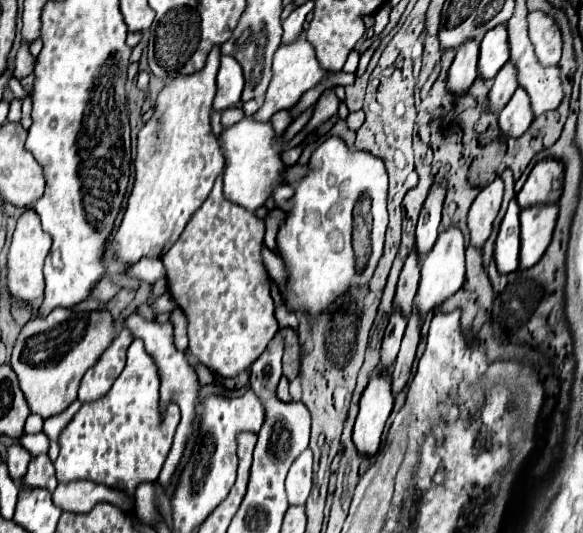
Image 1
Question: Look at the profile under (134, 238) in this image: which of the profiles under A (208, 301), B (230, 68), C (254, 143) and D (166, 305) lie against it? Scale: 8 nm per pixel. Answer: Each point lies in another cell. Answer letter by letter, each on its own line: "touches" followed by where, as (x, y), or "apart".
A: touches (191, 217)
B: touches (215, 82)
C: touches (222, 154)
D: apart

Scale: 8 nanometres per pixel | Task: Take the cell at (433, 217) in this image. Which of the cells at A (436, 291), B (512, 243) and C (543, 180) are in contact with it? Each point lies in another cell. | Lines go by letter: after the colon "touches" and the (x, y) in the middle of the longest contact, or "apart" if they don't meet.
A: touches (433, 244)
B: apart
C: apart

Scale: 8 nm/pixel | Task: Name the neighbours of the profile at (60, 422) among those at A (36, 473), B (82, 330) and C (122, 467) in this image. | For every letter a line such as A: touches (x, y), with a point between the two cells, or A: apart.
A: touches (49, 458)
B: touches (61, 412)
C: touches (62, 432)

